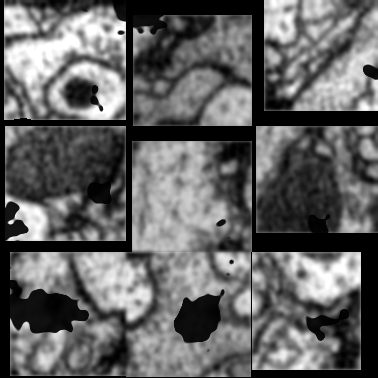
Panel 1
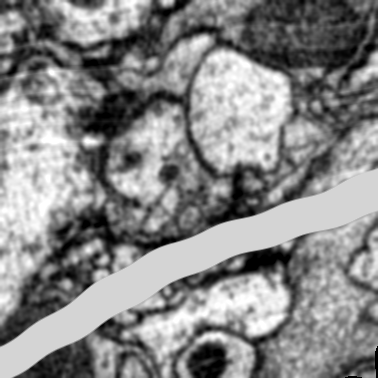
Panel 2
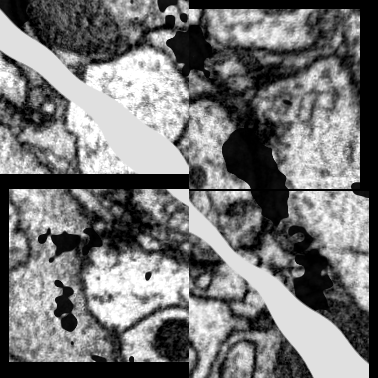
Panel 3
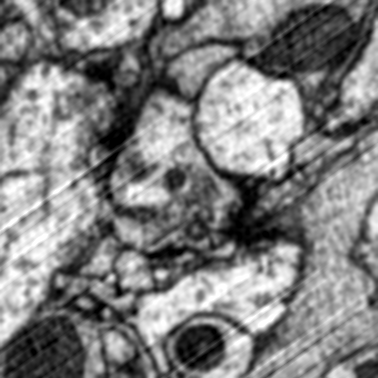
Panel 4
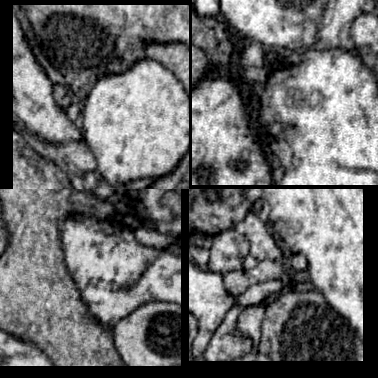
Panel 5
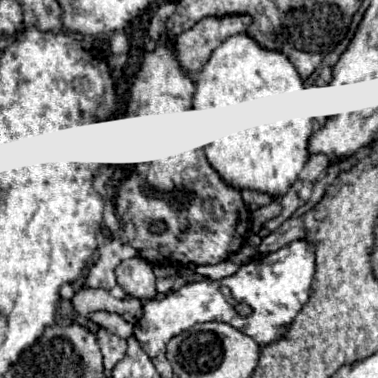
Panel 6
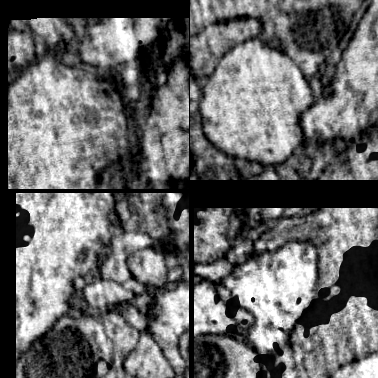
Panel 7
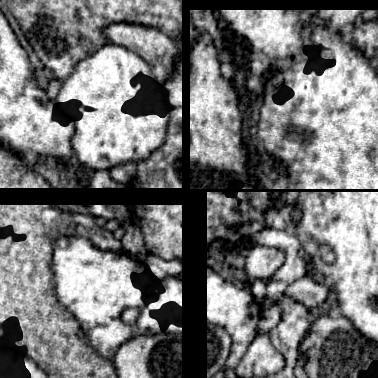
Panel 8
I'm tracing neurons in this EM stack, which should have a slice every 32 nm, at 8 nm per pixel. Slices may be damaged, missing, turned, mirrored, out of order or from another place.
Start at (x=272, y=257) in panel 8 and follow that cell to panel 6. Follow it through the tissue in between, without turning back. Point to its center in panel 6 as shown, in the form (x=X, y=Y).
(x=135, y=275)

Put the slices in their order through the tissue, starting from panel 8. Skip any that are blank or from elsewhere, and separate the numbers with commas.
8, 7, 6, 5, 4, 3, 2, 1

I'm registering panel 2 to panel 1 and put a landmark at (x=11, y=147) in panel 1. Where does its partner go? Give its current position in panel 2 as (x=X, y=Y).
(x=249, y=11)

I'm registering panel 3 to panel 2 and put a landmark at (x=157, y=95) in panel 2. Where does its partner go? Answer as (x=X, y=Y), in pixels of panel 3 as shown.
(x=207, y=100)

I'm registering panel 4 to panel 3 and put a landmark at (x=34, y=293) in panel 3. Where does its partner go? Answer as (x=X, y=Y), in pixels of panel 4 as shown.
(x=338, y=295)

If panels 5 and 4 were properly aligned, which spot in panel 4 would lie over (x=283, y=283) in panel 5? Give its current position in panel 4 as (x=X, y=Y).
(x=78, y=301)

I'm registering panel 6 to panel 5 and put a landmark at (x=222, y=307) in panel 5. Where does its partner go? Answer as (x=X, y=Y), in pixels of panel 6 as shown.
(x=142, y=336)

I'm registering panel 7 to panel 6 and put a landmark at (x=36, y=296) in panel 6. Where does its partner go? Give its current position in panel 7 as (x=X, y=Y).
(x=47, y=287)

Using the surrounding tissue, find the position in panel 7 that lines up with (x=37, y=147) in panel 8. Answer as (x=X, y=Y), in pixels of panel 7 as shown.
(x=333, y=140)

